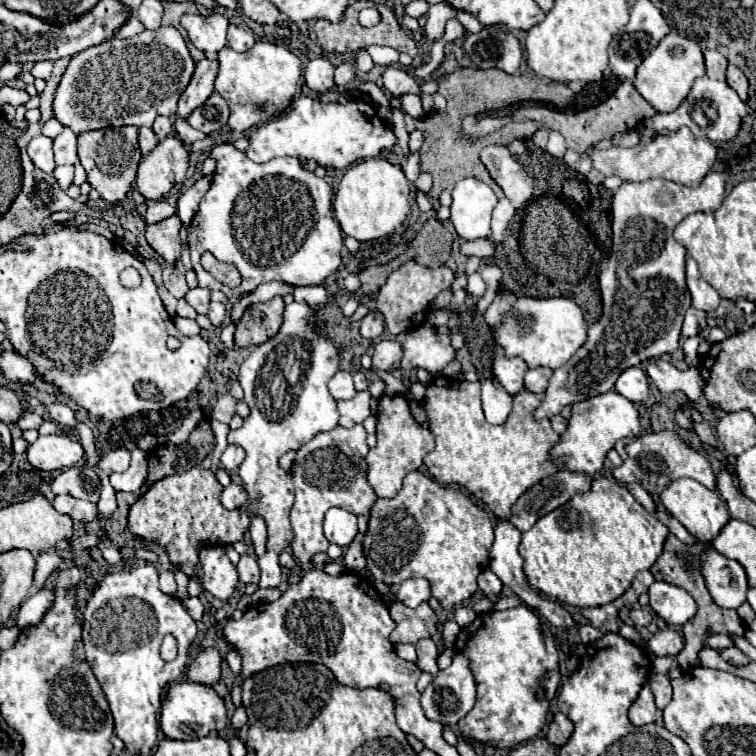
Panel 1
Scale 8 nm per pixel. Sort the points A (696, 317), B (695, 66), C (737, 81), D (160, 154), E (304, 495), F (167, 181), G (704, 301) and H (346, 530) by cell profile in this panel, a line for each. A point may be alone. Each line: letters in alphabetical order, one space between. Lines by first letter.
A
B
C
D F
E
G
H

